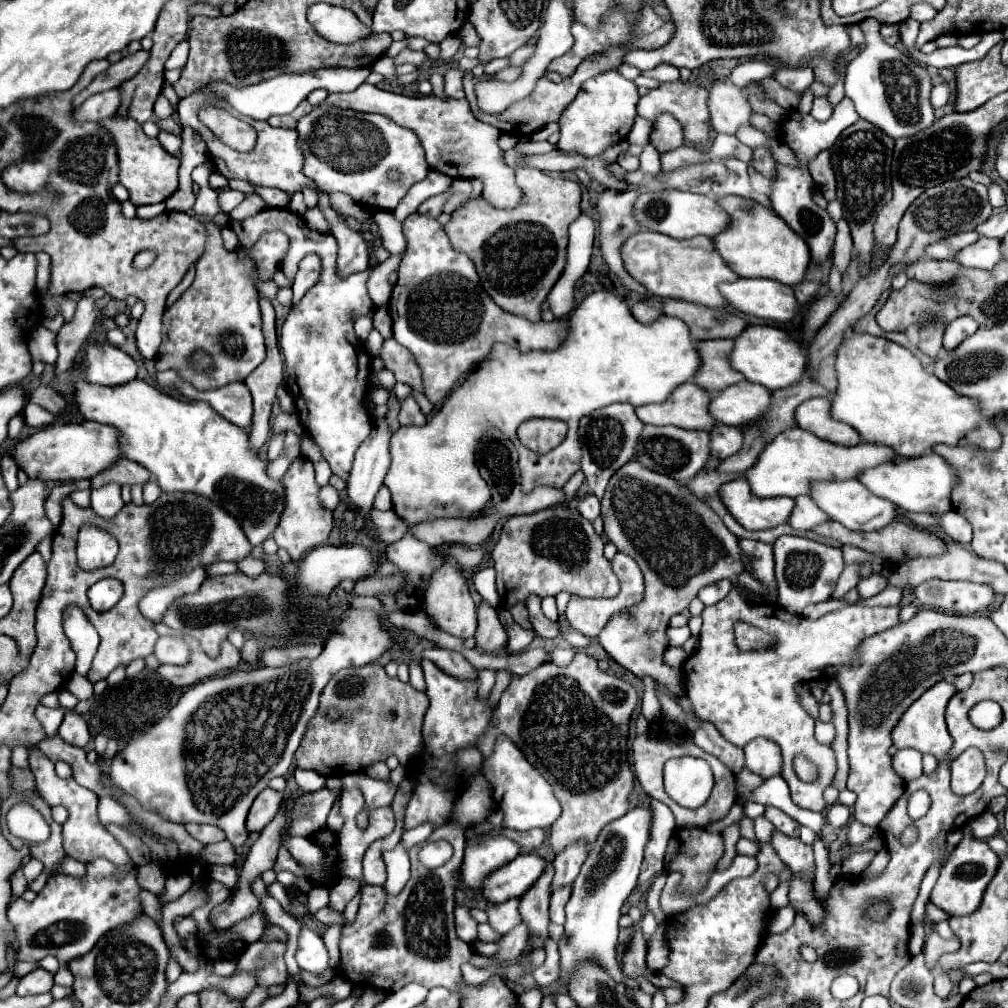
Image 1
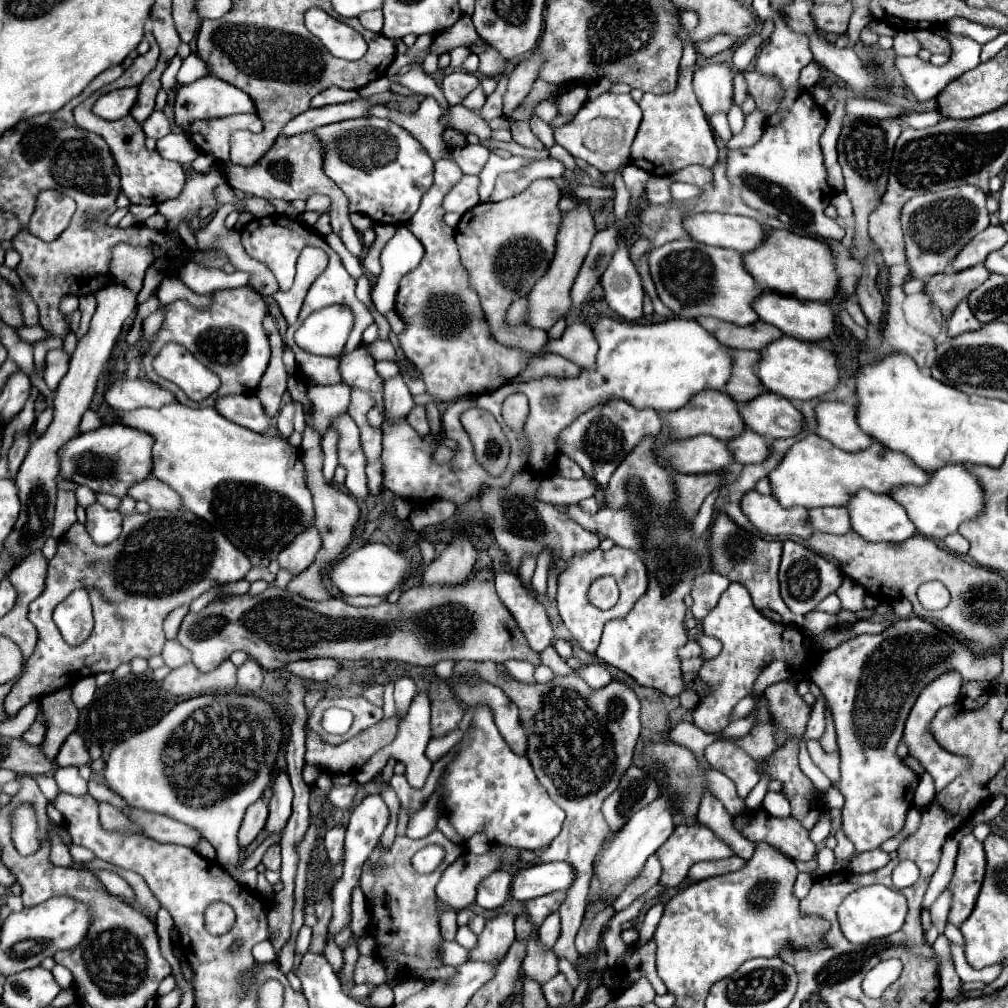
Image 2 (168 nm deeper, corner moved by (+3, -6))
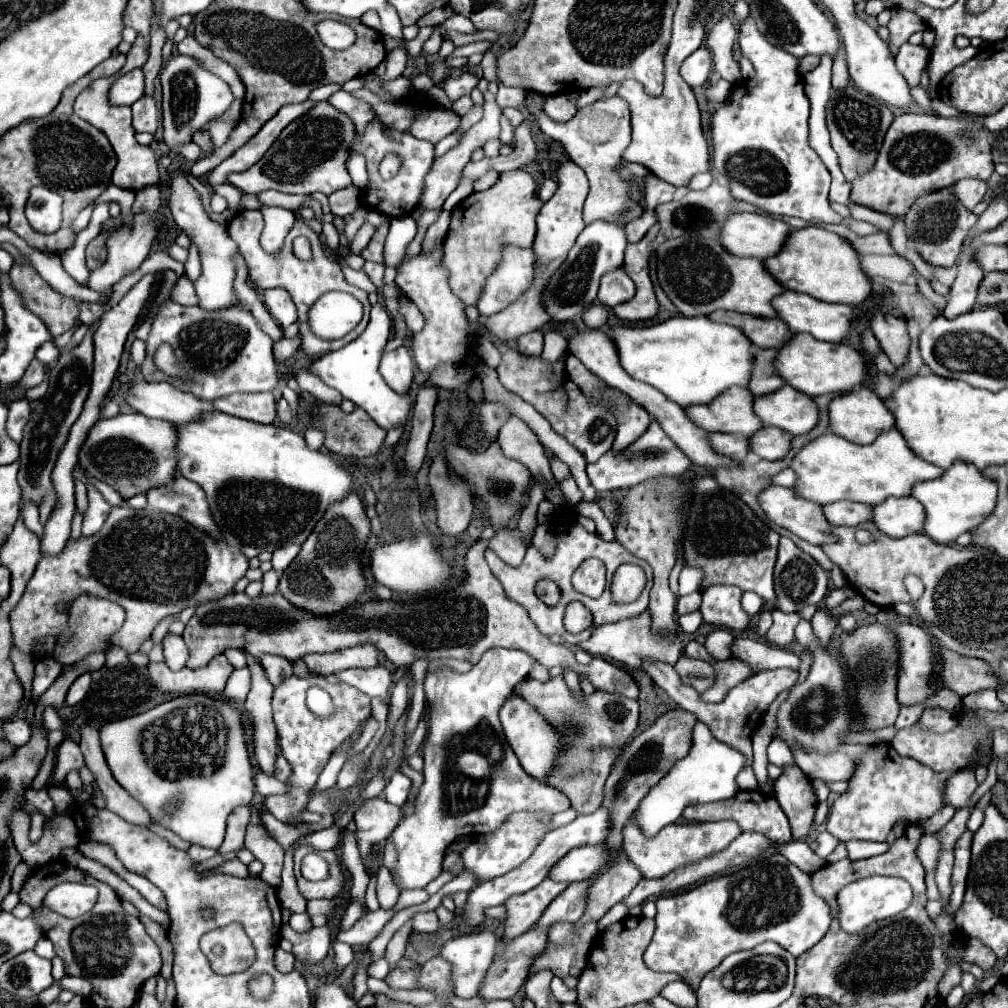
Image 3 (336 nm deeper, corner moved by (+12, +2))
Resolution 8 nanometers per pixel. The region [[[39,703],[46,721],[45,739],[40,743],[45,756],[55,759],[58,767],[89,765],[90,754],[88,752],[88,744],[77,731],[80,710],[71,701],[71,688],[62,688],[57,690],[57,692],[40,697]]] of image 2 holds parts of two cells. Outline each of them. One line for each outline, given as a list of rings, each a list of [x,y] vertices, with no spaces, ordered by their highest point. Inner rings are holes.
[[[71,688],[40,697],[39,703],[46,721],[45,739],[40,746],[47,758],[54,759],[69,734],[77,731],[80,710],[71,701]]]
[[[78,731],[71,732],[59,749],[59,753],[54,758],[58,767],[81,767],[90,764],[90,754],[88,744],[85,739],[78,734]]]

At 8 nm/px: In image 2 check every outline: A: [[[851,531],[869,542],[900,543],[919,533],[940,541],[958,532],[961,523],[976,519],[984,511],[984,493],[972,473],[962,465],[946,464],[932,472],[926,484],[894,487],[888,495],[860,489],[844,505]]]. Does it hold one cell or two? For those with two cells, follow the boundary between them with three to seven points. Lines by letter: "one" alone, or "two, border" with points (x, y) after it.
A: two, border (888, 495), (902, 506), (906, 515), (915, 526), (916, 532)

